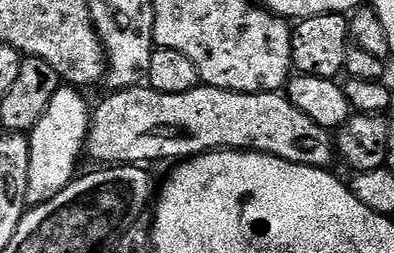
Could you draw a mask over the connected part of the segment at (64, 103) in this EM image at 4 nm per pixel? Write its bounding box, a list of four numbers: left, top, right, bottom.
[26,87,90,206]

